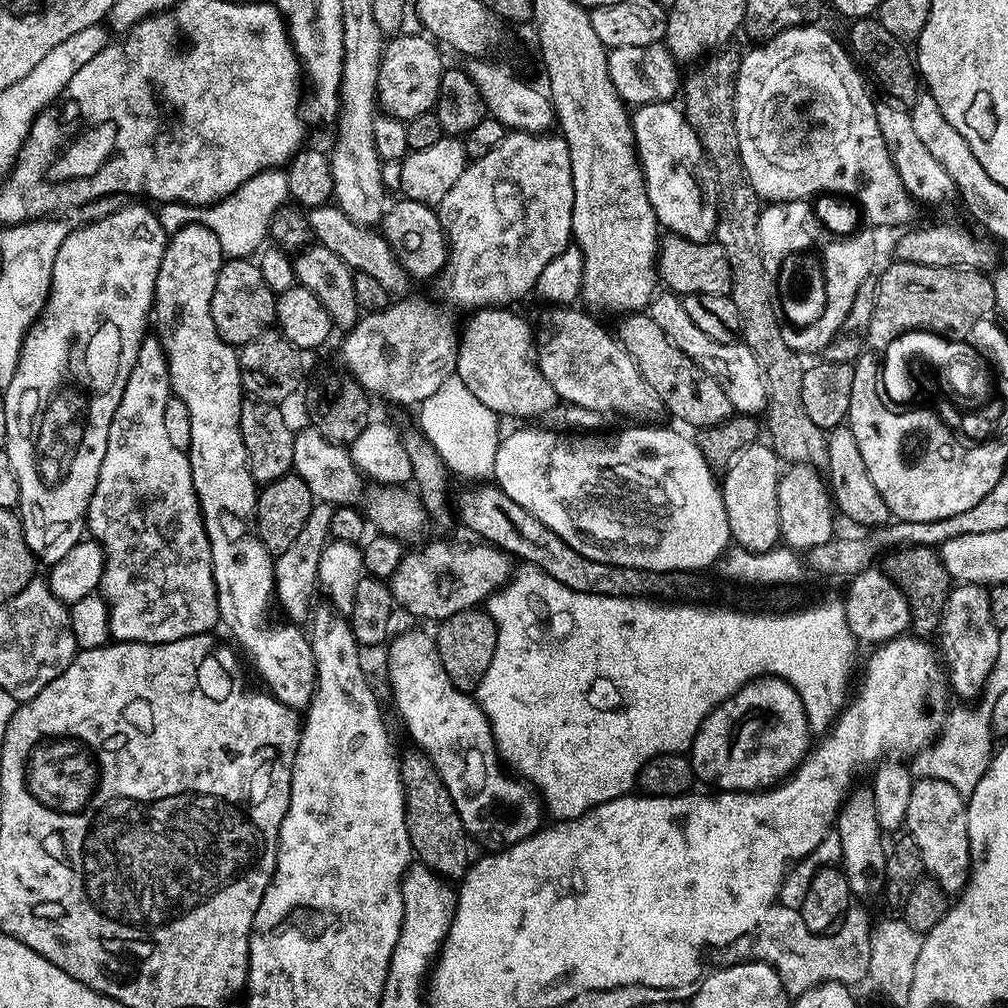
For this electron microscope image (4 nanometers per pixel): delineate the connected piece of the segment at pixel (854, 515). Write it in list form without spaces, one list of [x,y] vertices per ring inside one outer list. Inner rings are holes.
[[[847,423],[839,424],[827,433],[828,457],[826,459],[826,480],[830,485],[830,495],[835,511],[840,512],[848,520],[861,524],[867,530],[876,530],[887,525],[890,513],[882,494],[878,494],[878,486],[870,482],[870,474],[866,470],[866,462],[862,459],[862,450],[858,450],[858,442]]]

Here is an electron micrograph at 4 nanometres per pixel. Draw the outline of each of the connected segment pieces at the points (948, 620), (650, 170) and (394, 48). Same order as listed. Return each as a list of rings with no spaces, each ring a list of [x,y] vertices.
[[[957,583],[949,591],[944,603],[944,613],[940,616],[938,648],[946,665],[946,679],[955,695],[956,692],[960,696],[975,698],[981,695],[998,656],[1000,631],[990,618],[990,598],[985,585]]]
[[[672,102],[641,104],[631,113],[636,159],[644,175],[646,194],[654,206],[656,223],[671,235],[703,244],[713,239],[716,231],[718,204],[713,193],[696,177],[692,160],[704,160],[704,151],[679,107]]]
[[[397,34],[385,43],[378,66],[376,98],[387,115],[407,122],[435,109],[446,61],[440,57],[441,49],[427,35],[404,35]]]

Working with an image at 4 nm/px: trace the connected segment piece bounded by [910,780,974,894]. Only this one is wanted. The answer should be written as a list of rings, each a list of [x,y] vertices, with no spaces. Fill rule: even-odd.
[[[936,780],[936,810],[930,808],[928,820],[910,820],[910,822],[932,822],[932,826],[942,826],[946,824],[944,836],[934,836],[934,834],[922,834],[922,836],[911,836],[918,838],[918,854],[923,871],[940,887],[946,894],[959,894],[963,892],[965,884],[968,883],[968,874],[974,863],[972,851],[968,845],[968,809],[965,797],[954,790],[946,782]]]

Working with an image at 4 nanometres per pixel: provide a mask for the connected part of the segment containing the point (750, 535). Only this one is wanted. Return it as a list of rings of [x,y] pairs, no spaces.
[[[747,442],[735,452],[723,475],[721,492],[733,543],[752,553],[772,551],[780,540],[777,500],[779,457],[767,443]]]

